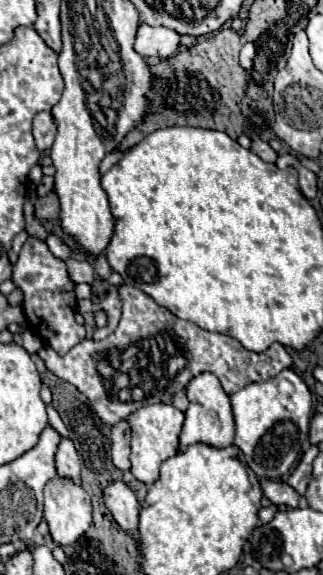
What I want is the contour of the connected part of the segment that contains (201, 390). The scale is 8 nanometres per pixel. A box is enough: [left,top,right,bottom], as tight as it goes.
[180,372,234,450]

